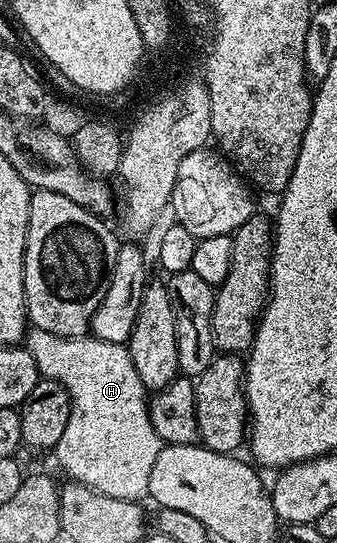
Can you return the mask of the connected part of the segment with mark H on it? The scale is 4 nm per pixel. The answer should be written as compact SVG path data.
M27 330L24 346L32 353L38 366L38 374L43 379L51 379L70 394L70 416L68 426L60 436L56 448L58 463L67 471L69 478L76 483L91 487L100 495L117 499L141 500L148 492L148 477L152 477L152 465L164 446L162 439L150 420L150 405L146 386L136 374L132 365L130 348L124 343L100 341L93 337L56 337L56 333Z

